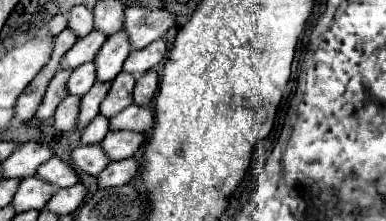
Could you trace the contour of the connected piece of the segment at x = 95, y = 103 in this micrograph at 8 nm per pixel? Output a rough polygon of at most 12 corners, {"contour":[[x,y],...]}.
{"contour":[[93,84],[81,98],[75,130],[83,130],[99,114],[109,86]]}

